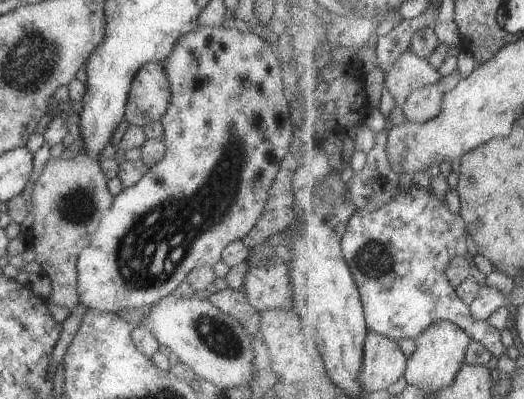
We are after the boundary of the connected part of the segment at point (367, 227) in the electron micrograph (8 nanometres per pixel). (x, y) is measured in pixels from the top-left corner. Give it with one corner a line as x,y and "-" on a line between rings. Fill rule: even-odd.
414,185
408,190
401,190
396,198
376,212
365,209
356,212
350,218
342,249
360,288
369,330
395,340
416,339
434,322
448,320
463,327
474,341
481,343
494,358
500,360
506,352
501,330
486,320
474,318
471,306
460,298
446,276
446,268
454,258
468,255
468,234
467,224
460,213
454,214
448,204
444,204
431,190
422,190

